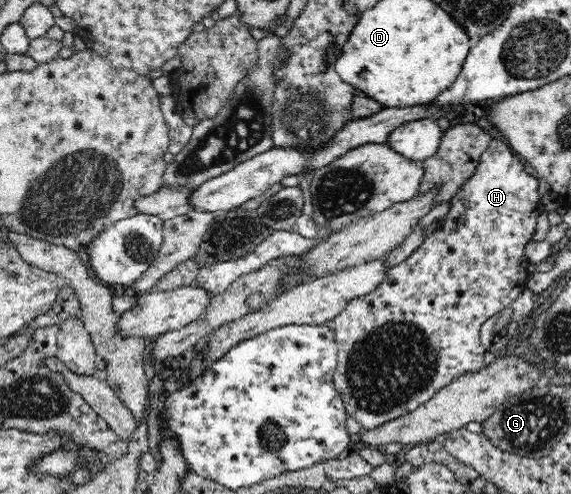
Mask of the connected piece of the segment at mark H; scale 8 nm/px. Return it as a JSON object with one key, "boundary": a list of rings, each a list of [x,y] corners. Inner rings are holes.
{"boundary":[[[496,134],[487,150],[483,151],[474,175],[459,185],[456,195],[448,203],[449,212],[436,221],[437,225],[430,235],[427,235],[409,257],[399,264],[389,267],[386,277],[382,283],[375,287],[375,291],[361,295],[361,297],[353,297],[351,301],[347,301],[343,311],[333,318],[334,334],[338,343],[338,364],[334,373],[334,384],[347,408],[348,417],[357,420],[362,425],[363,430],[375,429],[384,423],[393,421],[393,419],[409,415],[411,411],[415,411],[420,405],[427,403],[442,387],[454,381],[457,375],[461,375],[465,371],[479,371],[483,367],[483,355],[486,349],[479,340],[479,329],[495,313],[499,313],[511,305],[526,288],[530,272],[528,272],[529,263],[525,255],[525,248],[535,233],[537,217],[544,212],[541,193],[538,190],[539,180],[529,173],[527,167],[520,163],[519,158],[511,150],[509,143],[499,134]]]}

